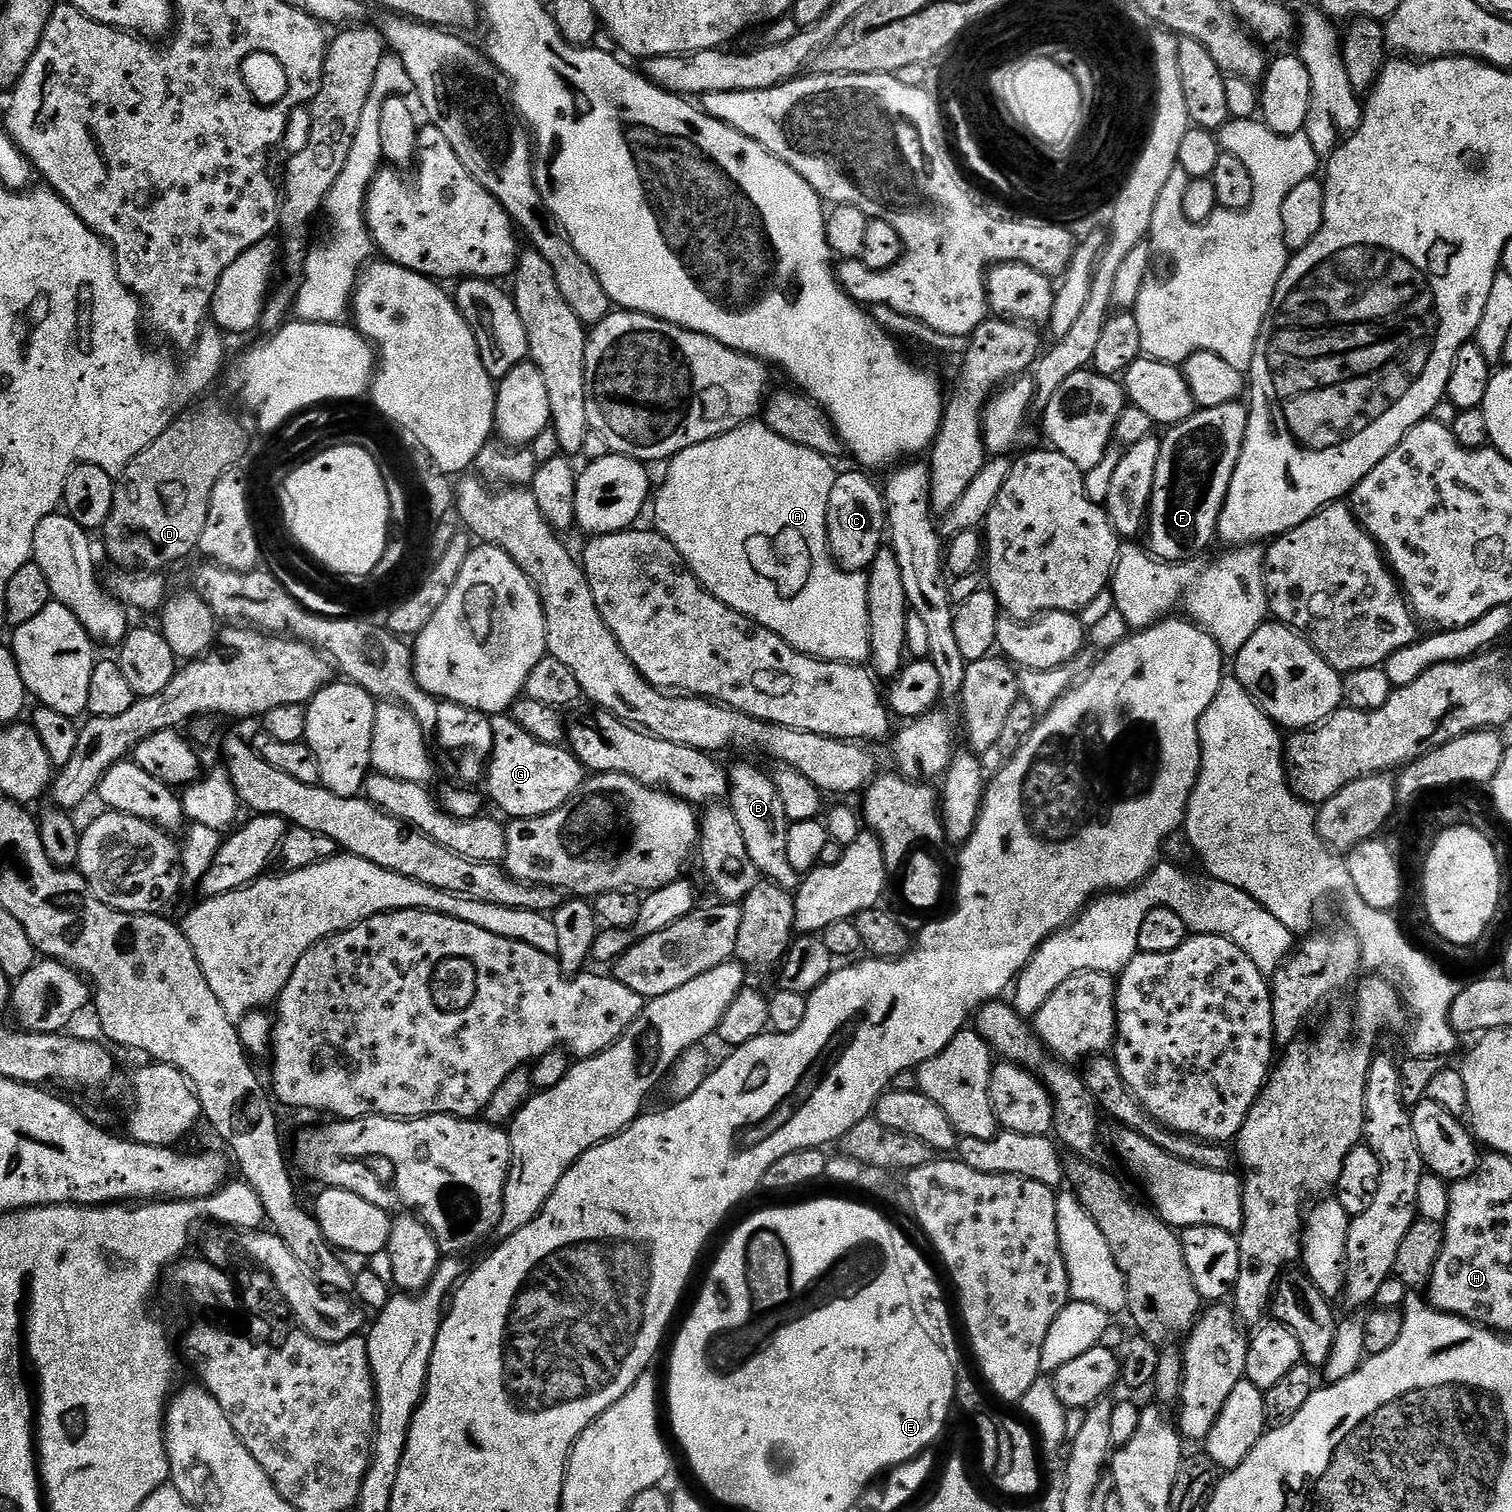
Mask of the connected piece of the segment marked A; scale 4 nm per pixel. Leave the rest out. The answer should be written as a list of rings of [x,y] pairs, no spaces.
[[[749,422],[741,428],[730,430],[713,440],[702,442],[698,446],[690,446],[672,457],[667,465],[668,473],[664,476],[664,485],[660,493],[655,493],[656,524],[655,531],[661,532],[666,539],[682,554],[688,568],[700,579],[700,585],[714,598],[718,598],[730,610],[738,610],[746,618],[766,626],[778,638],[782,638],[794,650],[804,656],[812,656],[816,660],[841,660],[844,664],[863,665],[871,657],[870,634],[868,633],[868,578],[863,572],[843,572],[832,559],[832,551],[828,549],[828,507],[830,506],[830,490],[834,490],[834,482],[838,475],[832,469],[833,461],[820,452],[810,450],[806,446],[798,446],[770,430],[763,422]]]

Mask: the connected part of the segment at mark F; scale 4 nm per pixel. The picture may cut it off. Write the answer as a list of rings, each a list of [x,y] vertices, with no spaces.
[[[1237,402],[1223,404],[1213,408],[1200,408],[1187,416],[1181,424],[1173,424],[1160,440],[1158,466],[1154,470],[1154,490],[1152,501],[1148,507],[1146,521],[1146,548],[1155,559],[1165,562],[1188,562],[1199,552],[1204,552],[1217,539],[1216,527],[1226,502],[1226,494],[1230,490],[1230,482],[1234,478],[1234,470],[1238,466],[1240,451],[1248,429],[1248,404]]]

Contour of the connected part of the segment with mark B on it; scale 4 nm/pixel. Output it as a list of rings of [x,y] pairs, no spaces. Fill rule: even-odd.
[[[736,764],[727,769],[727,774],[726,800],[734,810],[734,818],[742,829],[742,838],[746,842],[746,854],[750,854],[750,862],[754,862],[765,881],[777,884],[779,888],[799,888],[801,873],[796,872],[794,866],[790,866],[790,857],[786,851],[786,834],[790,821],[773,777],[752,764]]]

